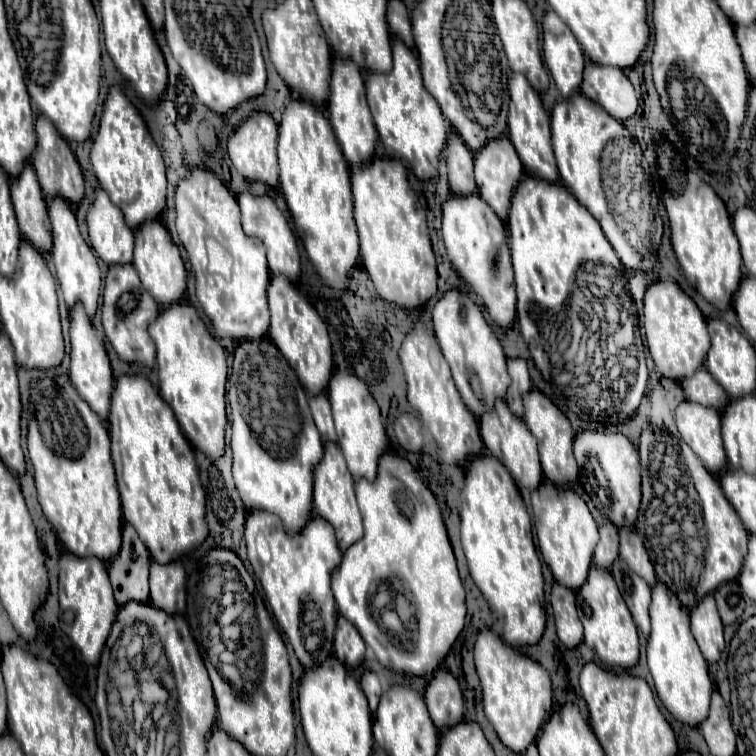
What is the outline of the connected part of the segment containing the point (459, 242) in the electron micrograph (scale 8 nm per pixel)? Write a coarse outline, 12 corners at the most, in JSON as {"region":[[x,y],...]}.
{"region":[[477,196],[443,204],[451,266],[507,332],[515,284],[507,232]]}

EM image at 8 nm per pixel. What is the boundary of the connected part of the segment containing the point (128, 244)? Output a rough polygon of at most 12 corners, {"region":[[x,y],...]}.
{"region":[[103,190],[87,214],[105,264],[133,260],[133,232]]}

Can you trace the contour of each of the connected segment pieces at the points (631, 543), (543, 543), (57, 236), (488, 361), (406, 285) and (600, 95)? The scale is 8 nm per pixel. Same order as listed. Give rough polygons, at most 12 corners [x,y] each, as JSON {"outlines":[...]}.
{"outlines":[[[621,528],[621,558],[653,588],[653,564],[641,538]],[[547,480],[533,526],[555,582],[577,592],[597,544],[585,502]],[[49,198],[53,262],[67,308],[93,318],[101,270],[65,200]],[[459,290],[435,304],[435,338],[463,404],[505,398],[507,360]],[[405,166],[353,174],[361,264],[385,302],[437,292],[425,210]],[[587,62],[581,90],[617,120],[639,106],[615,66]]]}

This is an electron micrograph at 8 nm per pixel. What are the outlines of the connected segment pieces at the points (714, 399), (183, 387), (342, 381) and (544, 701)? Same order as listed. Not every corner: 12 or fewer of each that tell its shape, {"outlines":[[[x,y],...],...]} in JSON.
{"outlines":[[[699,368],[681,380],[687,400],[719,412],[729,402],[725,390]],[[197,310],[149,326],[161,398],[189,444],[225,450],[227,362]],[[349,372],[331,378],[337,444],[355,480],[389,444],[377,402]],[[495,632],[475,642],[483,712],[525,752],[551,712],[547,670]]]}

